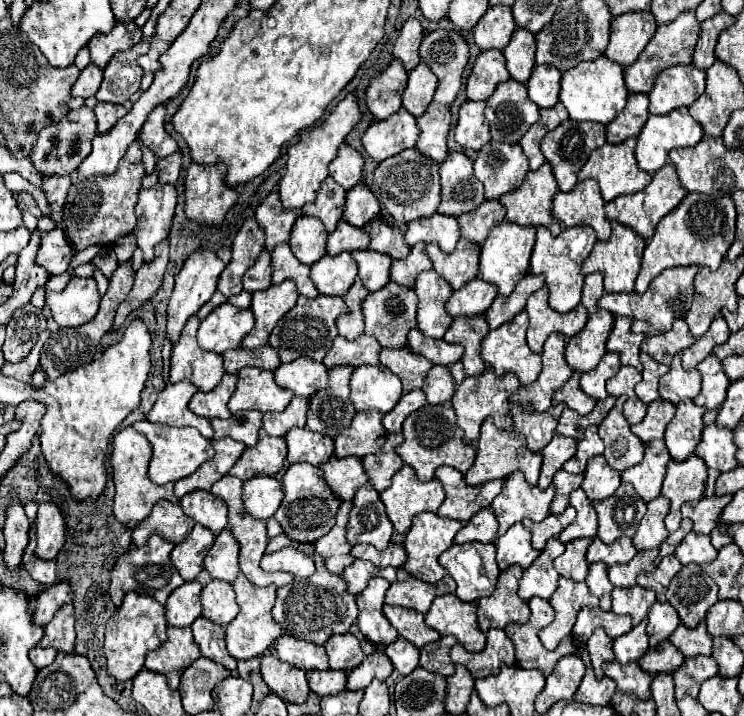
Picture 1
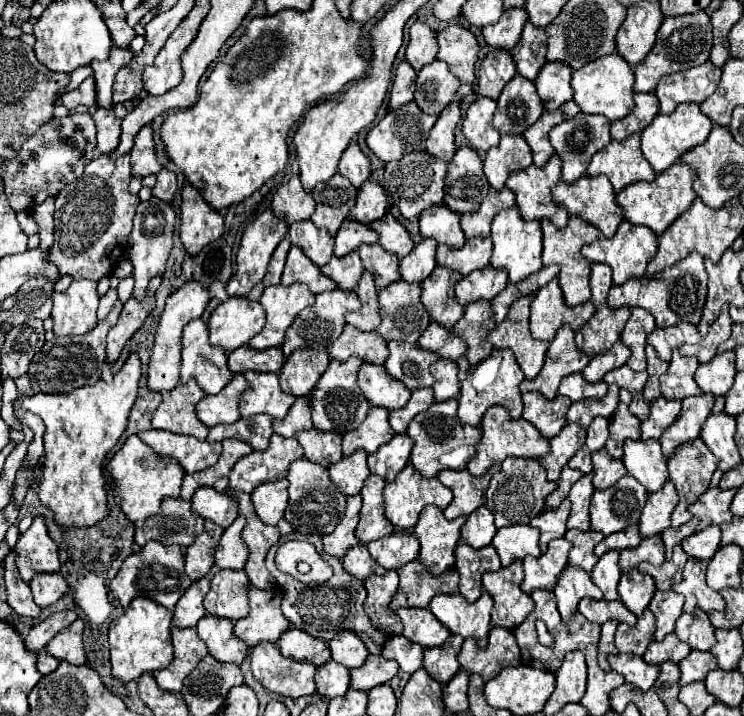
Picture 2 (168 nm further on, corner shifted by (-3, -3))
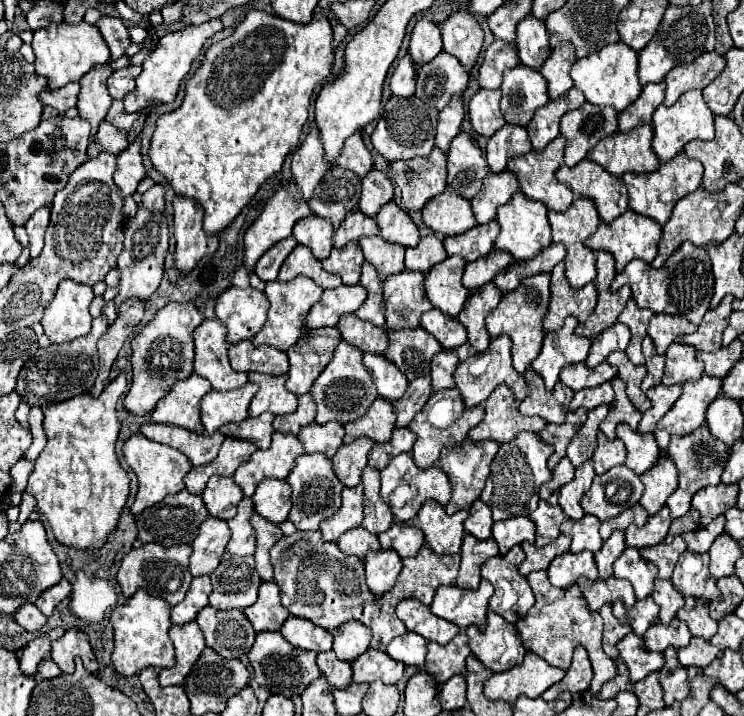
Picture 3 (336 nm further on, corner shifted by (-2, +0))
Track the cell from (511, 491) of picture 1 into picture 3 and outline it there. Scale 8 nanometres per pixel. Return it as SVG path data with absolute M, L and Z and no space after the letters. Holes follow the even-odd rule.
M520 432L512 442L500 444L500 450L492 460L492 472L480 496L480 500L490 506L494 520L506 520L510 516L528 516L538 506L538 490L552 476L546 466L550 452L552 446L542 442L540 436L534 432Z

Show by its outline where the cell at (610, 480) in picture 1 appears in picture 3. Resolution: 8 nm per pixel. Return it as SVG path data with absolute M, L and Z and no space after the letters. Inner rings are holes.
M598 432L598 446L592 456L596 474L604 474L610 468L620 466L624 460L626 460L626 448L624 448L622 440L618 440L618 438L608 440L602 432Z

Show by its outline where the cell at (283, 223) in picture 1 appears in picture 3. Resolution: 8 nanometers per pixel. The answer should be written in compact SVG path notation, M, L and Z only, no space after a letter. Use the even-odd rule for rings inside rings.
M312 128L302 142L302 146L292 154L292 174L296 184L300 186L304 200L310 200L316 184L322 176L332 168L330 162L324 160L324 148L320 142L318 128Z

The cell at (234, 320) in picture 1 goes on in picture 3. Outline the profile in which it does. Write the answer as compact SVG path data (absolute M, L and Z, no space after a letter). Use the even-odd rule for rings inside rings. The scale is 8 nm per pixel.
M228 288L216 300L216 316L228 328L230 344L252 340L266 322L268 298L264 292L248 288Z

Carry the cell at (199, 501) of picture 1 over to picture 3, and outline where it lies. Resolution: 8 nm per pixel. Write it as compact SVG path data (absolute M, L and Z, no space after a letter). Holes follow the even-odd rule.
M212 476L206 484L206 490L202 492L210 516L218 516L222 520L230 520L236 516L236 506L242 496L242 488L232 478L224 476Z

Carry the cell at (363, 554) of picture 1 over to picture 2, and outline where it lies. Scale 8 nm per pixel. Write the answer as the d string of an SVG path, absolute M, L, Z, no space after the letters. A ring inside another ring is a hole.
M395 531L389 537L381 537L377 541L367 543L367 551L381 567L385 567L385 569L399 569L399 567L407 565L409 561L417 559L417 555L419 555L419 541L415 537L411 537L411 531Z

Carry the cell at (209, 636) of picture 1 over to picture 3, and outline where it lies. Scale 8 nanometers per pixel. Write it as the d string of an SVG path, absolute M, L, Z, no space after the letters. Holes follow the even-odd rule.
M206 606L200 610L196 622L204 632L206 644L224 658L240 658L248 654L254 644L254 628L242 610L218 610Z

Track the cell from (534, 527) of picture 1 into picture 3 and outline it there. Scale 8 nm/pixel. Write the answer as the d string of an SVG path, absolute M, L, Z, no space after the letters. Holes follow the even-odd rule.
M558 490L548 500L540 500L538 508L530 512L530 518L536 524L536 544L546 546L554 542L560 536L560 524L566 520L558 504Z

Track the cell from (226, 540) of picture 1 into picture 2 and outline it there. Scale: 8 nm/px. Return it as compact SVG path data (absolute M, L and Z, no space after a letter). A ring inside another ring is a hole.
M239 515L223 533L217 549L215 549L215 565L219 569L243 569L247 561L247 547L241 541L241 529L245 527L245 519Z

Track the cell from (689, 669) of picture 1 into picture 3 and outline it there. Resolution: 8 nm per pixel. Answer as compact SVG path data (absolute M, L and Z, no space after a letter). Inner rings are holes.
M692 638L688 646L678 650L678 660L684 668L688 666L698 666L698 668L706 668L718 654L718 648L714 648L714 644L710 644L708 640L700 640L700 638Z

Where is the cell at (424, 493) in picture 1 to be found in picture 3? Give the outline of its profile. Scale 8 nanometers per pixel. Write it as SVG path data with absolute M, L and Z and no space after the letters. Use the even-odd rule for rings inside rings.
M398 454L394 460L390 460L390 464L382 470L382 488L380 488L380 496L382 500L392 508L392 514L400 520L400 522L408 522L412 520L420 506L434 498L438 500L442 506L448 504L452 494L448 476L442 472L442 468L438 466L430 466L430 468L418 468L412 460L412 454Z

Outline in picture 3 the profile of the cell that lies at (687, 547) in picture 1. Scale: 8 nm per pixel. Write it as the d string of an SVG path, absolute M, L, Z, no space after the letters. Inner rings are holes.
M720 514L720 516L716 516L708 526L700 526L700 528L696 528L696 530L692 530L692 532L686 532L682 538L686 540L686 544L688 544L688 550L690 552L700 552L700 554L704 554L704 552L708 552L708 548L712 546L712 542L716 540L716 536L720 536L722 532L724 532L724 516Z

